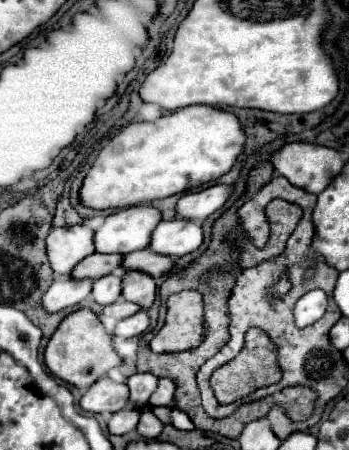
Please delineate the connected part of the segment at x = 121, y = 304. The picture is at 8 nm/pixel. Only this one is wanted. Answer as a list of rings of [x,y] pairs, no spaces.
[[[118,299],[116,303],[104,307],[104,313],[106,313],[106,315],[112,315],[114,319],[126,319],[126,317],[138,313],[138,311],[140,311],[140,309],[136,309],[136,305],[128,303],[128,301],[124,301],[124,299]]]

